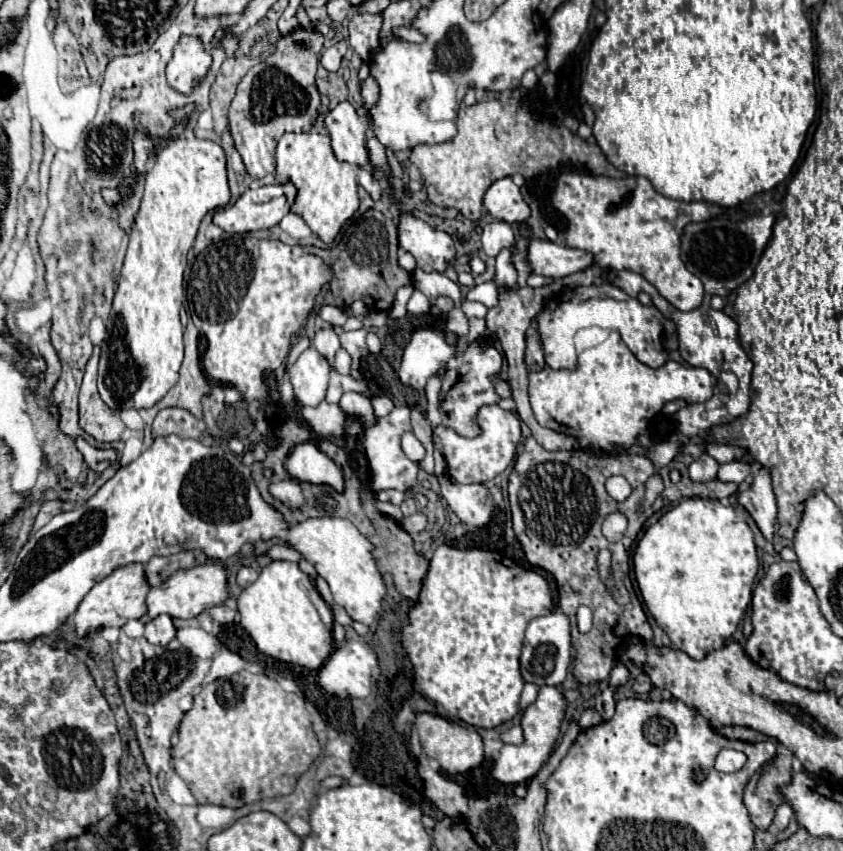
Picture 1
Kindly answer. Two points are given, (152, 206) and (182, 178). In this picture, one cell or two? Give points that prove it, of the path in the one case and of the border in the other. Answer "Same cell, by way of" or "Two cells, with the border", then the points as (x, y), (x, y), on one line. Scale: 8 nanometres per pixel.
Same cell, by way of (148, 196)

